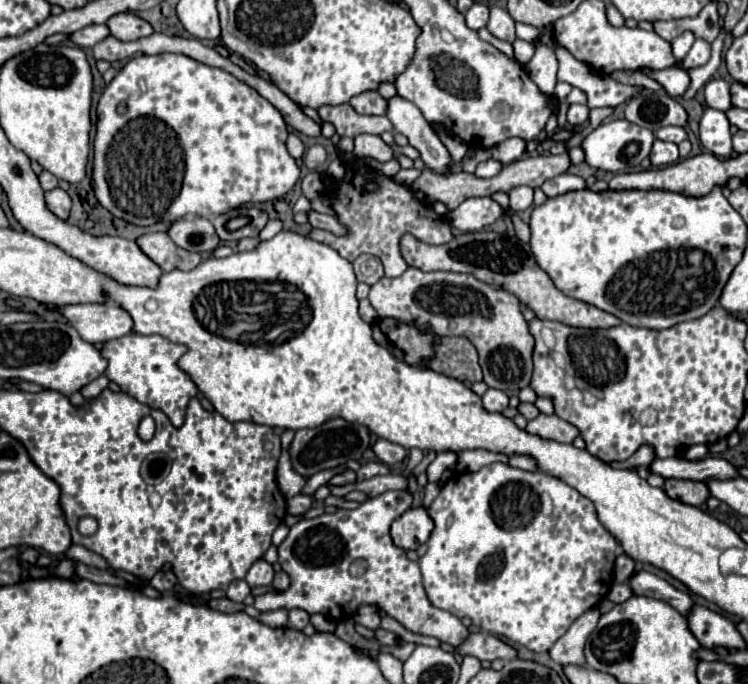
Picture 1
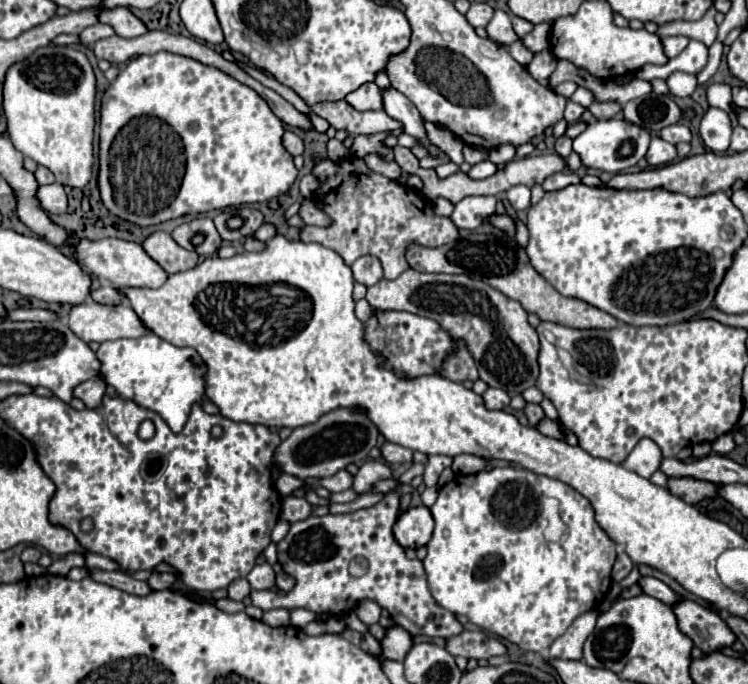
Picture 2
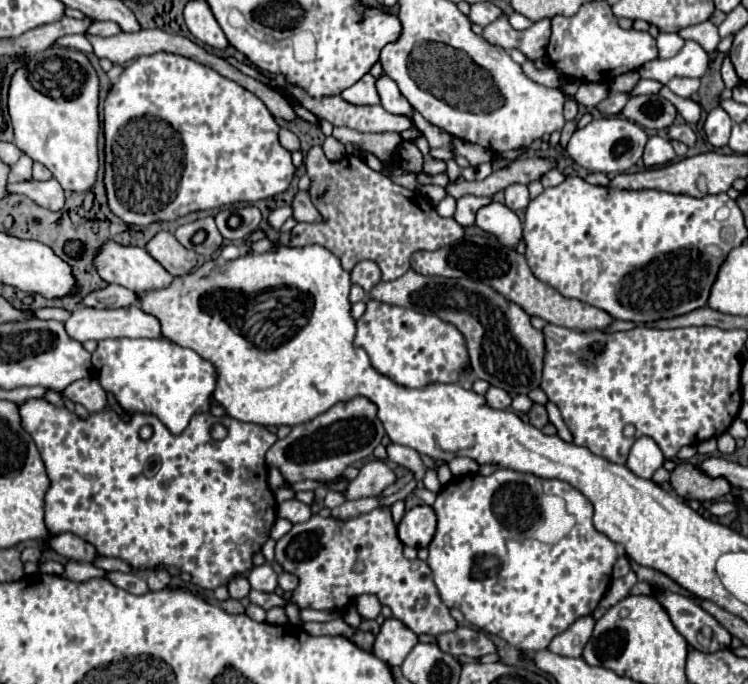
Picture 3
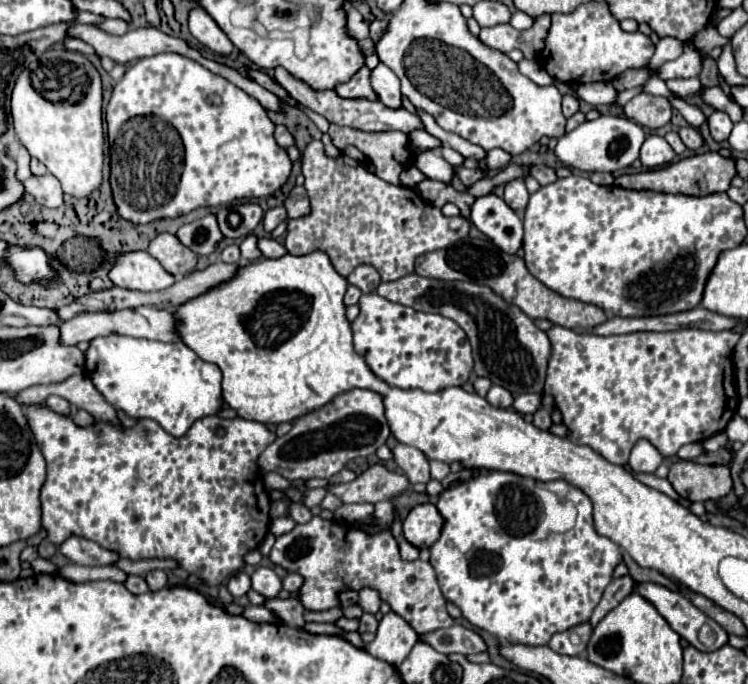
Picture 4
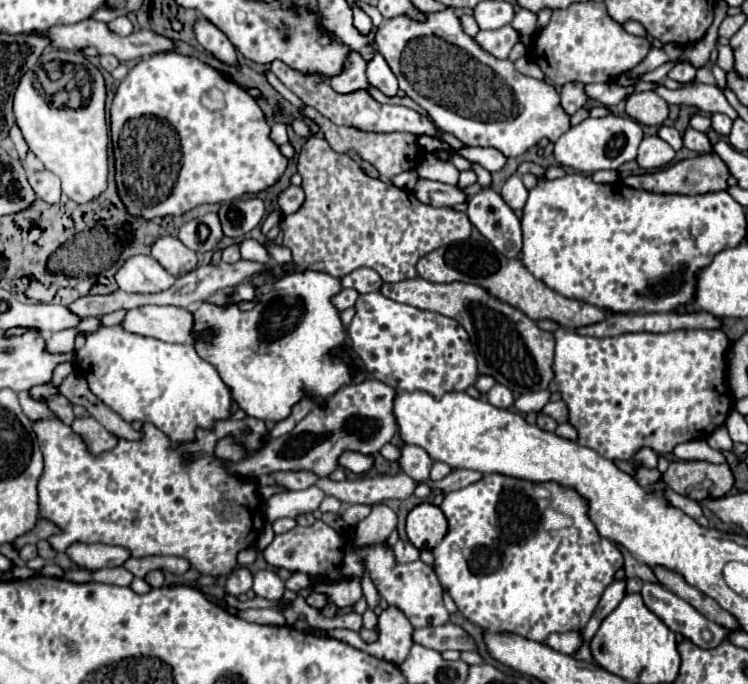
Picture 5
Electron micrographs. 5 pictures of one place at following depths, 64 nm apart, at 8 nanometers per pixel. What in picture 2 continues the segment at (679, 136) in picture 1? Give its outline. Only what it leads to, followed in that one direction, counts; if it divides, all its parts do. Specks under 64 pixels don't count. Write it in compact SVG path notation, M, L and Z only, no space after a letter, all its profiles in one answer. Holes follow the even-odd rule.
M674 124L674 126L666 126L660 130L660 138L664 138L670 144L678 144L678 142L690 142L692 134L684 124Z

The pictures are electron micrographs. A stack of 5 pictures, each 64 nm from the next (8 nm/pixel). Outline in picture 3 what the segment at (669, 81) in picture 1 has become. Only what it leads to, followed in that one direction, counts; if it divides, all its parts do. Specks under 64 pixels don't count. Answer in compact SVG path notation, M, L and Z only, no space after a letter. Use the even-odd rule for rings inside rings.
M676 76L668 82L668 88L674 94L682 96L682 98L690 98L698 90L698 78L680 78L680 76Z

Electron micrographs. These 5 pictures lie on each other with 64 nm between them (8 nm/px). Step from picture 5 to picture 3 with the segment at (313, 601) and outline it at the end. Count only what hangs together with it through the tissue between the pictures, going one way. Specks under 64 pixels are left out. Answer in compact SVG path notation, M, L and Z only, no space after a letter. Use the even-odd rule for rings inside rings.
M378 506L368 514L348 520L322 518L314 514L310 520L294 524L292 530L276 542L278 564L302 564L302 578L290 598L276 596L274 592L250 592L250 602L270 610L274 606L296 604L298 608L344 612L350 602L362 594L378 596L382 606L392 610L392 616L408 626L414 634L440 636L458 628L450 610L440 604L432 574L426 562L408 560L396 536L390 506ZM354 564L364 564L362 572L354 572Z

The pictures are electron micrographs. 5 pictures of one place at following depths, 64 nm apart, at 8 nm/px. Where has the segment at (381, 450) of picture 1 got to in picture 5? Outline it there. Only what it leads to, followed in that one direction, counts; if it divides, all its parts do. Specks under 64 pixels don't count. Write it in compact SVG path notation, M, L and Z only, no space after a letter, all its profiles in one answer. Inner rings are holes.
M410 444L402 446L398 464L414 482L432 484L432 480L430 480L430 468L432 468L430 456L420 446L410 446Z

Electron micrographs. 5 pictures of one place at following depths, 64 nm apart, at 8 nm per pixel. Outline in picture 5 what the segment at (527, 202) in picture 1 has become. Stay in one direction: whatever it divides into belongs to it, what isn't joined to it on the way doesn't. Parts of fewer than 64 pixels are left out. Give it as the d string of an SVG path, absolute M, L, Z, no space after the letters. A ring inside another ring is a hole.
M518 174L510 176L502 188L502 198L512 210L522 210L528 200L528 190L522 184L522 178Z

